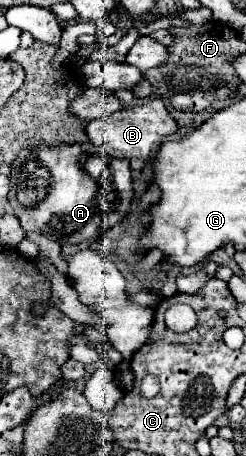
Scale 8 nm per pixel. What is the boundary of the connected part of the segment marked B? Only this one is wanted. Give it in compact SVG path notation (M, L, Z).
M151 100L143 106L123 108L111 116L95 118L85 128L87 136L101 150L101 154L109 154L113 158L127 158L131 162L131 170L135 170L135 172L143 170L149 164L153 144L175 138L177 130L179 130L177 122L171 118L171 114L167 112L167 108L161 100Z

